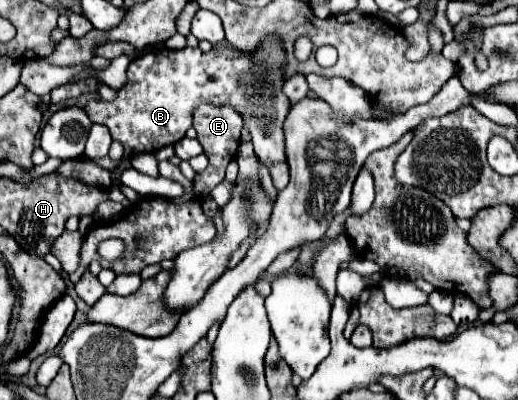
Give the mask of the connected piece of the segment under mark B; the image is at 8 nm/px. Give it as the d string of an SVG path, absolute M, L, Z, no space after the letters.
M268 40L252 56L230 48L212 48L210 52L202 52L200 48L162 48L130 62L128 82L116 90L114 102L88 102L84 110L92 122L108 126L112 138L122 142L126 154L120 168L126 168L130 158L138 152L156 152L182 140L192 126L192 110L198 104L228 104L244 118L252 134L254 152L270 170L276 162L286 162L282 124L288 116L290 102L282 94L282 66L284 50L276 40Z

